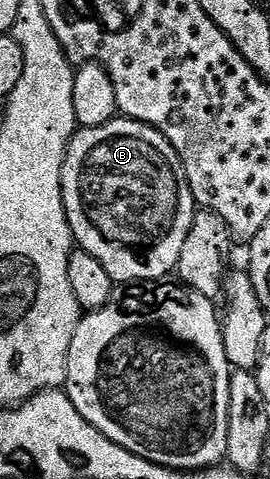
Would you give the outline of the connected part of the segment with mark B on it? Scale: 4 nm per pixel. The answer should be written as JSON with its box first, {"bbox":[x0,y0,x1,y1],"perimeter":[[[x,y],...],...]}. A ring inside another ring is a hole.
{"bbox":[62,117,196,285],"perimeter":[[[116,117],[108,125],[96,125],[95,127],[83,127],[75,130],[70,139],[70,144],[66,147],[66,160],[62,166],[62,200],[64,201],[66,216],[70,222],[70,233],[74,237],[75,244],[81,250],[92,253],[92,257],[96,257],[96,261],[100,261],[100,265],[104,265],[104,269],[108,269],[108,277],[112,277],[115,284],[118,285],[165,280],[169,276],[166,274],[169,271],[171,274],[178,266],[180,249],[184,249],[184,241],[188,241],[188,233],[192,229],[196,210],[192,189],[188,185],[176,149],[172,149],[170,142],[155,127],[149,127],[147,123],[137,123],[136,120],[125,117]]]}

